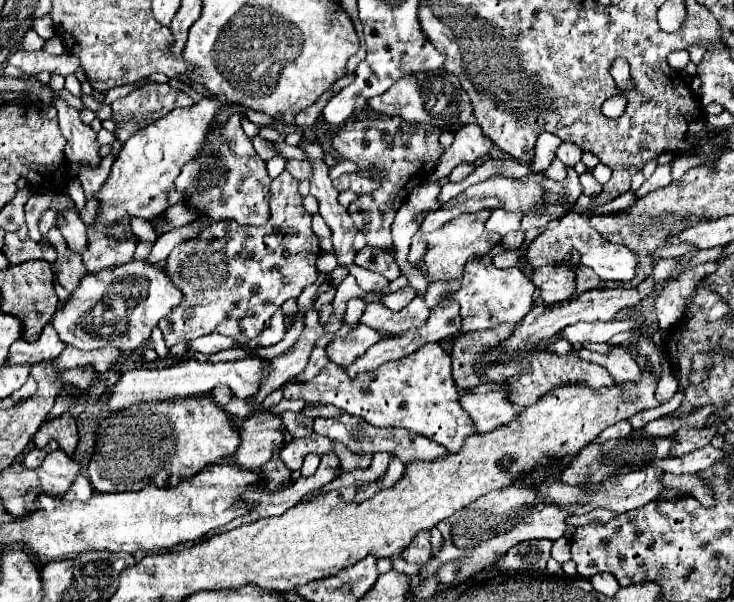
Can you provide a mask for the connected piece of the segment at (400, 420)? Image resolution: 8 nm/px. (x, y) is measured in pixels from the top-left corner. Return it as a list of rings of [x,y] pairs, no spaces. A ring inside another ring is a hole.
[[[426,343],[406,357],[388,361],[374,371],[358,373],[354,377],[350,377],[344,367],[328,363],[312,381],[286,383],[282,393],[286,399],[330,403],[372,425],[402,425],[404,429],[414,429],[416,433],[434,439],[450,453],[456,453],[470,433],[478,433],[476,429],[470,429],[470,421],[466,421],[466,413],[462,413],[462,407],[458,405],[460,395],[452,381],[450,355],[438,343]]]

